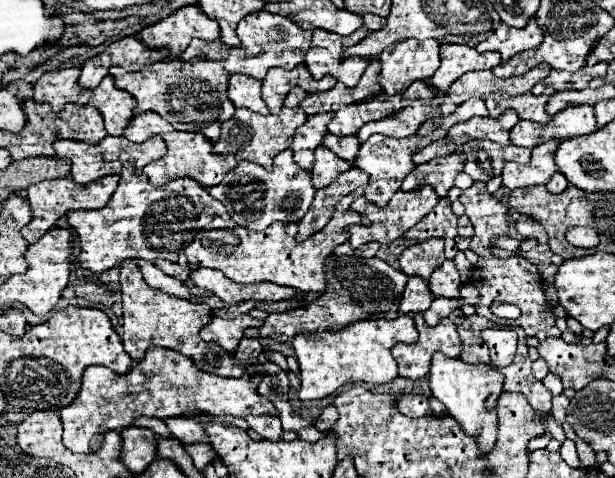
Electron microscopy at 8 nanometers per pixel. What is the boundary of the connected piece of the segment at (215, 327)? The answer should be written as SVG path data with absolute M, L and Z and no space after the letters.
M238 315L234 319L222 319L222 317L212 317L210 323L206 323L200 329L200 337L204 341L214 341L222 345L226 351L234 353L236 345L244 337L246 327L260 327L262 321L254 319L250 315Z

